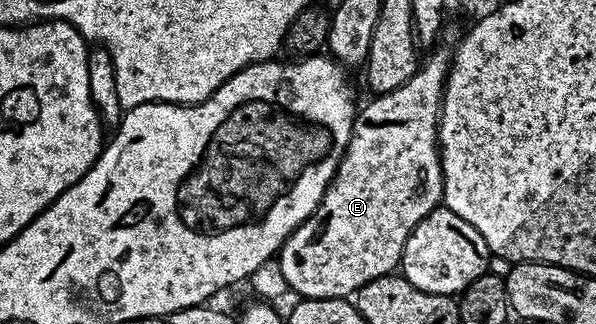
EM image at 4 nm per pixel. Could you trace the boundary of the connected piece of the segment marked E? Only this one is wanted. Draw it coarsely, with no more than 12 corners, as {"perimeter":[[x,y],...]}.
{"perimeter":[[449,49],[355,113],[278,253],[303,299],[395,273],[441,203]]}

